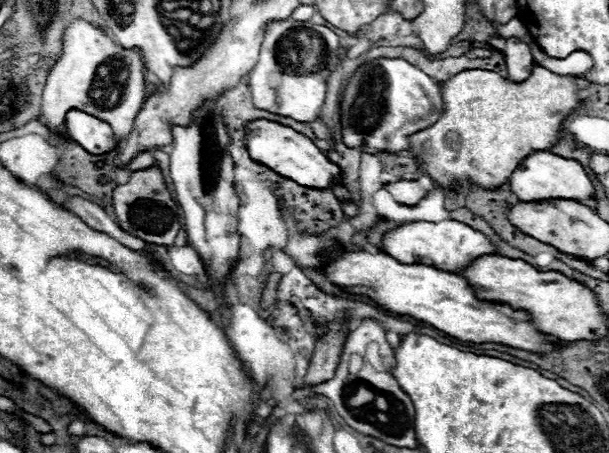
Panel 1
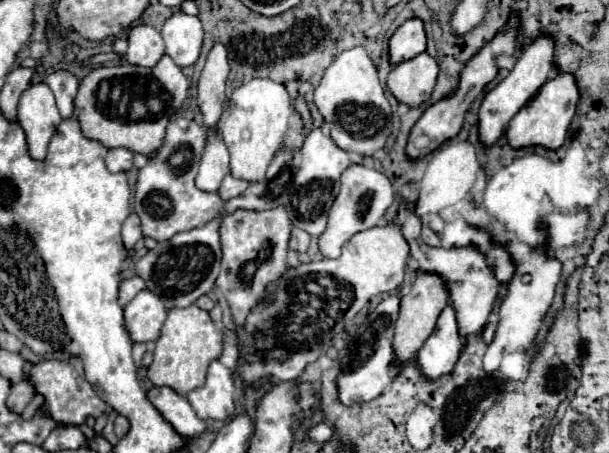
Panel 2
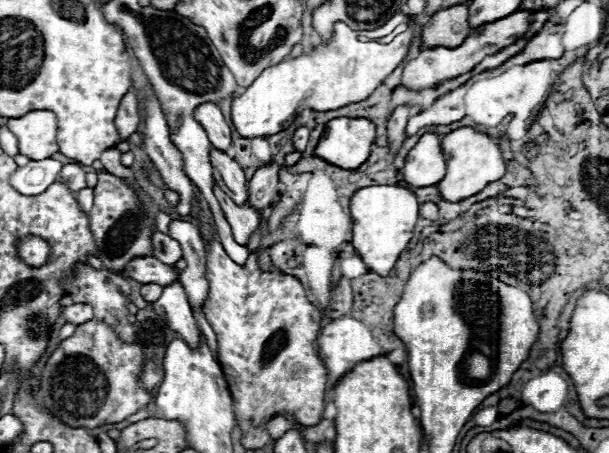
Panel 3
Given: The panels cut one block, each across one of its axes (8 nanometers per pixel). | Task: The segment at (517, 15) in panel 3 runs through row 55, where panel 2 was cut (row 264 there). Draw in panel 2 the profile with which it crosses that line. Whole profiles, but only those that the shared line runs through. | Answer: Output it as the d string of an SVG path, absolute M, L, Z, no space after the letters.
M408 208L406 220L404 220L404 226L402 226L402 236L410 244L410 256L418 260L418 270L436 272L448 282L450 304L456 308L460 334L470 336L470 334L480 332L484 328L486 320L488 320L488 314L490 314L492 304L494 304L498 290L500 290L500 282L496 282L494 268L486 262L486 254L482 254L476 246L452 248L448 252L444 252L444 248L432 248L428 244L424 244L424 240L420 238L420 230L422 230L420 216L414 210Z

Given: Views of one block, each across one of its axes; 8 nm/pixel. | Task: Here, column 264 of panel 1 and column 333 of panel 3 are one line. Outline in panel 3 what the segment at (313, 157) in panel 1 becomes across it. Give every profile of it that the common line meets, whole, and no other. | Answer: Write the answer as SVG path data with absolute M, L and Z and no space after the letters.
M336 118L326 124L314 156L324 158L342 170L356 170L370 156L376 138L376 126L366 118Z

